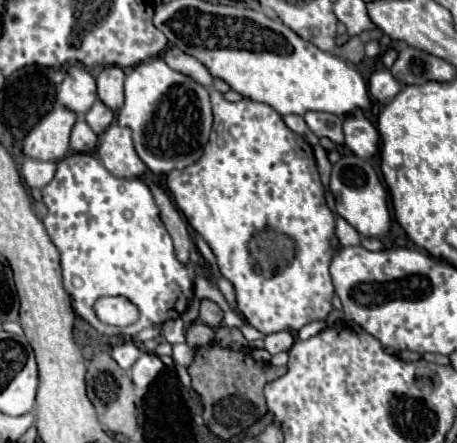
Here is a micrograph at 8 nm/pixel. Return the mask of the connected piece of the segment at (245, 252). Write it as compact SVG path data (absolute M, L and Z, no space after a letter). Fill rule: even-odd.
M212 91L210 99L214 127L204 155L196 163L168 173L166 185L174 203L196 233L200 233L210 245L222 277L234 283L238 309L252 327L270 335L282 329L298 331L310 321L326 319L334 295L328 273L332 259L330 237L334 235L334 213L328 209L312 147L290 131L270 105L256 101L230 103L220 91ZM218 135L224 137L224 147L216 145Z

